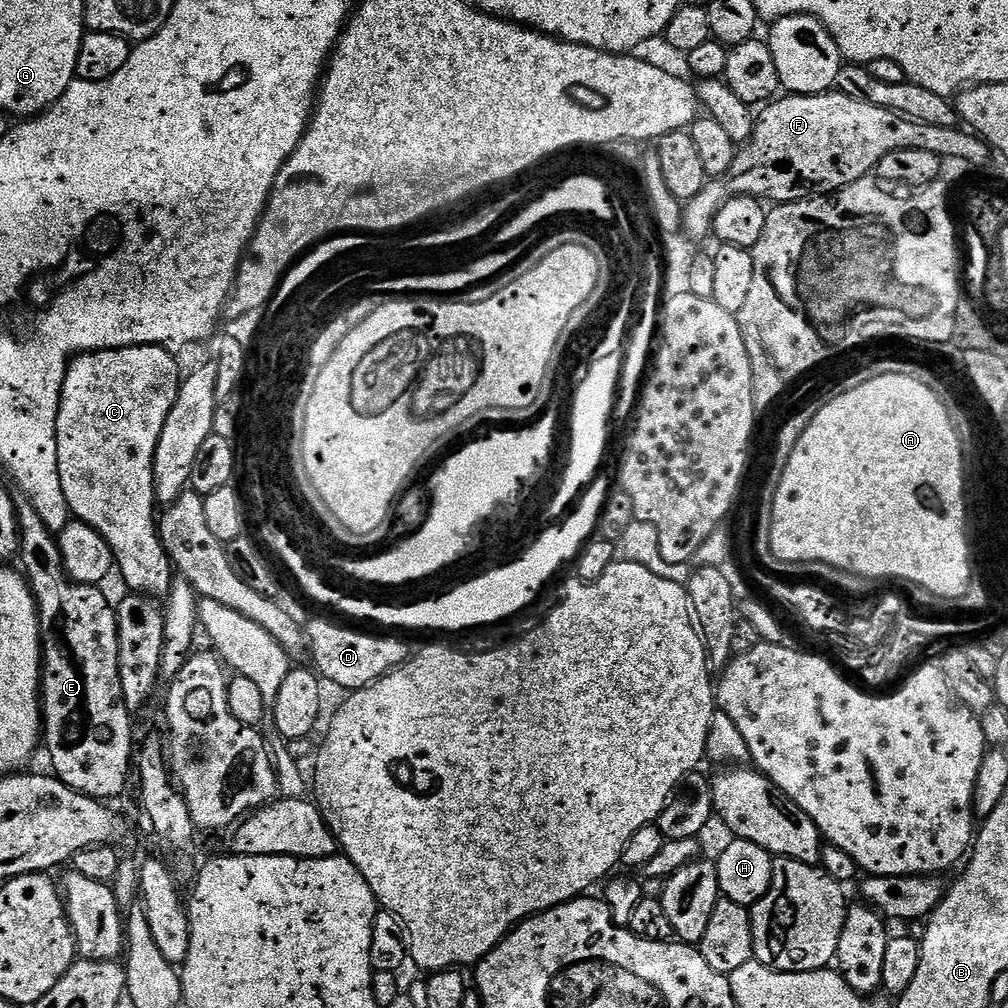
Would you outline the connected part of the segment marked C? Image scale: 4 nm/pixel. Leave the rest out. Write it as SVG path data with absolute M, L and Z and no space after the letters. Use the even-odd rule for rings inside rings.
M139 344L138 346L134 346L133 348L107 348L106 350L102 350L101 352L81 352L79 356L73 356L69 365L68 365L68 373L66 374L66 378L64 379L64 385L62 386L62 390L60 391L60 413L58 414L58 422L56 423L56 437L58 438L58 478L62 478L62 494L66 494L66 502L68 503L69 513L75 519L80 520L84 524L90 525L94 530L98 530L98 534L102 534L102 538L106 538L106 542L110 546L110 550L112 551L112 559L114 561L115 567L118 569L118 576L120 572L120 576L124 579L124 584L128 587L128 590L131 590L136 594L143 594L145 596L154 596L157 598L167 597L168 592L171 590L172 582L174 579L174 569L172 566L172 559L168 557L166 554L166 550L164 549L164 544L160 540L160 530L158 527L158 501L156 498L156 475L154 474L154 470L152 467L154 466L154 454L156 453L156 447L158 446L158 442L160 441L160 435L162 434L162 426L166 426L166 418L170 418L170 410L174 410L174 402L178 398L178 394L180 393L180 382L182 379L182 371L180 372L180 368L176 365L176 360L171 351L167 348L161 348L159 344Z

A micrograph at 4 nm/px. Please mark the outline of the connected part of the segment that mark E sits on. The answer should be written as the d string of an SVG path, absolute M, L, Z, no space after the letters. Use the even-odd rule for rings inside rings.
M20 494L15 497L16 502L16 522L20 525L20 546L18 549L18 560L21 560L22 571L29 586L32 587L32 595L36 597L36 607L40 610L40 642L42 645L42 740L48 744L48 756L52 759L51 771L56 779L62 781L66 786L70 786L76 792L81 792L87 796L101 802L111 801L111 796L120 796L124 792L124 787L128 784L128 771L134 768L134 744L132 748L132 716L133 713L126 706L124 695L122 694L122 678L118 670L118 626L116 625L116 608L106 597L100 593L101 589L95 584L80 584L77 580L68 577L68 571L64 568L64 559L60 553L60 541L42 522L38 516L38 510L34 508L28 497ZM76 727L76 733L69 740L64 740L64 728Z

